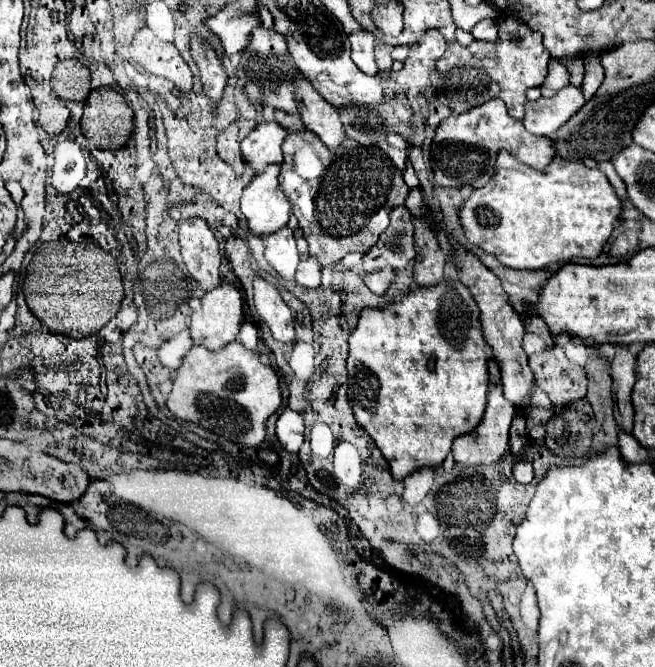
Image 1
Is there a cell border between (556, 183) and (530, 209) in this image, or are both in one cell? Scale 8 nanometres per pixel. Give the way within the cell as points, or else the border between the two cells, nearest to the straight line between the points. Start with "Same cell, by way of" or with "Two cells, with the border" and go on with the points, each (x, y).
Same cell, by way of (539, 194)

